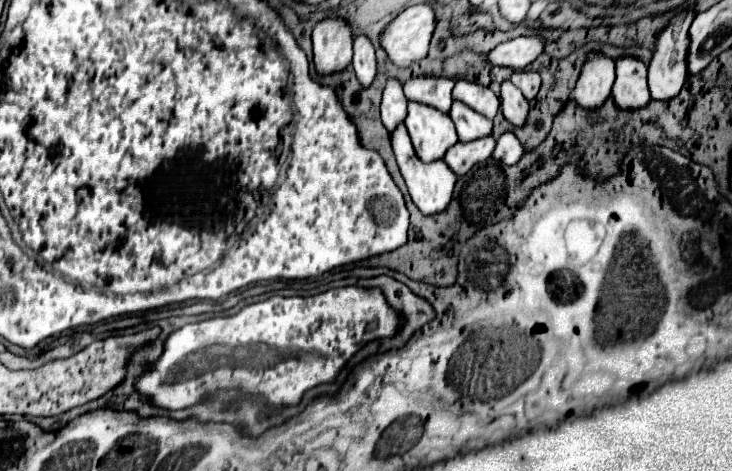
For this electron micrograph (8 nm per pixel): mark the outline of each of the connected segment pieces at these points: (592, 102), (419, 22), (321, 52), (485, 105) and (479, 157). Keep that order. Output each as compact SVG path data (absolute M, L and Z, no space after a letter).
M590 54L572 92L572 100L586 110L604 106L614 84L614 62L602 54Z
M430 4L408 6L380 32L380 48L398 68L418 64L428 54L434 26L434 10Z
M324 20L312 32L314 64L320 76L336 74L352 64L352 32L344 20Z
M458 80L452 92L454 100L466 104L468 108L472 108L474 112L486 116L488 120L494 120L494 116L500 110L500 98L486 86L480 86L476 82L466 82L466 80Z
M492 136L480 138L480 142L468 142L468 144L458 142L456 146L452 146L452 150L448 150L444 162L450 166L454 174L464 176L472 170L472 166L492 158L494 148L496 148L496 140Z

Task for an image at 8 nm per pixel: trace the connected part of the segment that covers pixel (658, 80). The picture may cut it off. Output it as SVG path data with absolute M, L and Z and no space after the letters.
M692 10L672 18L670 26L660 34L652 62L648 66L648 86L652 100L672 100L686 82L684 54L688 48L688 28L694 20Z

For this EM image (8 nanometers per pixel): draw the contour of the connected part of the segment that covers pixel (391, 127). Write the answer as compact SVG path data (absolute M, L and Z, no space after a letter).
M388 80L382 96L382 122L388 132L394 132L408 114L408 100L402 92L402 84L398 80Z

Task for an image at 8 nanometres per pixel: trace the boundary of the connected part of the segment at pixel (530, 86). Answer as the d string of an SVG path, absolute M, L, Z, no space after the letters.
M526 70L514 72L510 80L512 80L514 86L518 86L524 92L526 100L534 100L536 98L536 94L540 90L540 74L538 72L526 72Z

